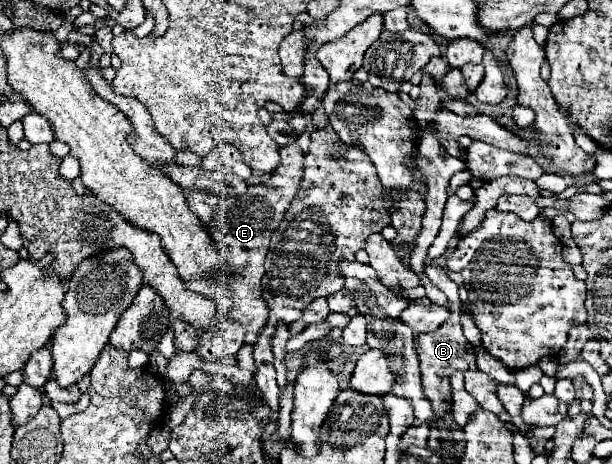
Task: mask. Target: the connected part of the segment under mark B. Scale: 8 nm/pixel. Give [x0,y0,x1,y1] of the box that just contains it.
[416,263,476,417]

